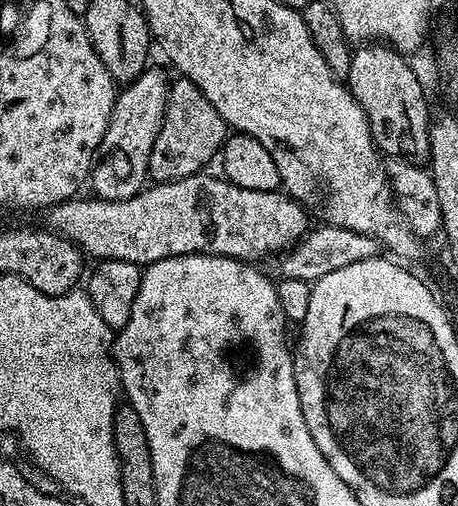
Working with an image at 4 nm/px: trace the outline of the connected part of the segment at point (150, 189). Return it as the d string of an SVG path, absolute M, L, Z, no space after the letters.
M200 172L176 182L148 185L129 200L106 202L104 198L83 197L76 196L50 207L45 214L48 222L46 225L60 238L74 242L88 259L129 260L129 264L137 264L140 268L182 254L216 254L251 264L256 261L254 258L267 258L270 254L282 255L309 229L307 211L286 193L279 190L253 192L249 188L235 186L222 176L214 178L211 172Z

